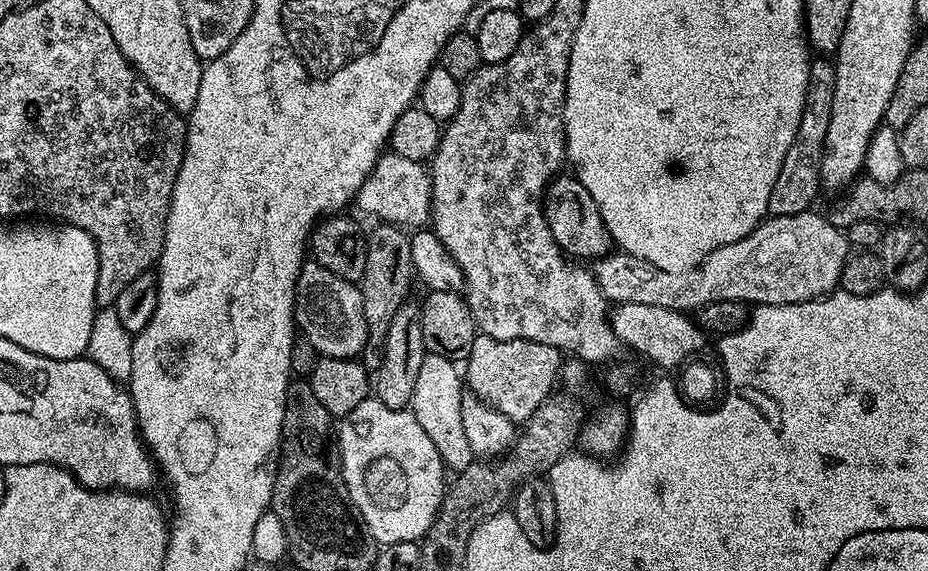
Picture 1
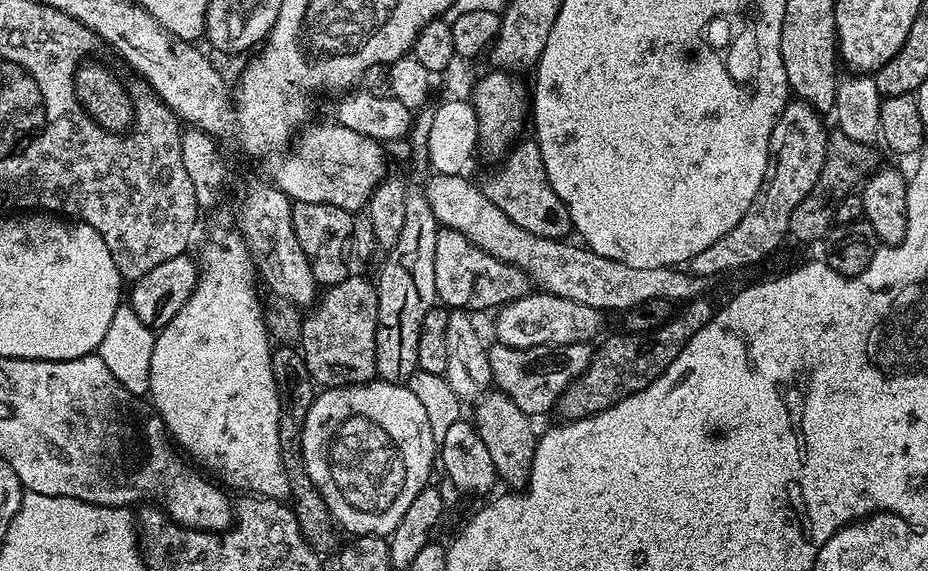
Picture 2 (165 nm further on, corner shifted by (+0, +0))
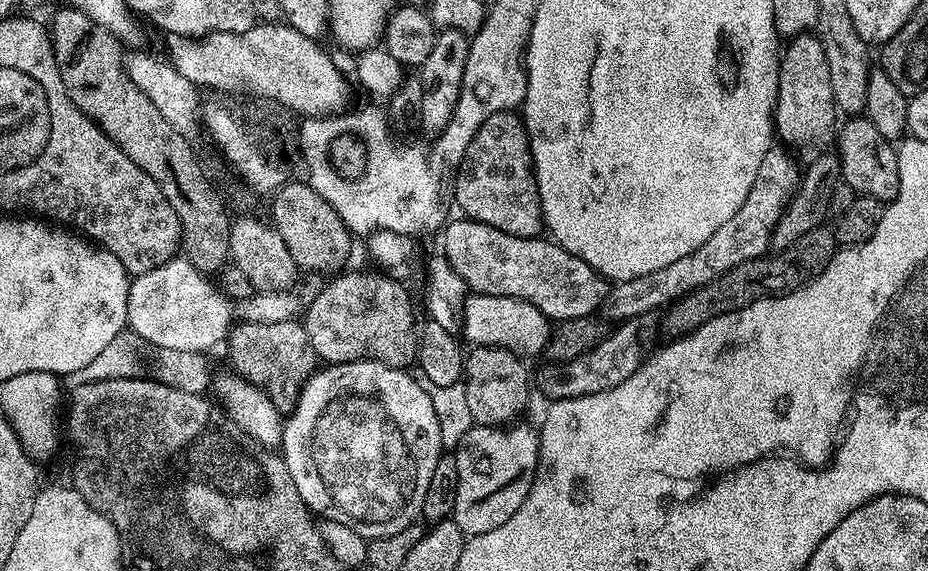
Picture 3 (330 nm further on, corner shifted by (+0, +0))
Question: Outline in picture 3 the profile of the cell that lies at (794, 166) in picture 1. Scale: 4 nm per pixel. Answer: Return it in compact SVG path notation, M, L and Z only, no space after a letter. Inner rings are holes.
M769 149L766 158L762 158L762 166L758 166L758 175L754 178L754 186L750 186L750 194L746 194L746 202L742 202L741 208L723 226L718 226L718 230L714 230L714 234L710 234L702 246L692 248L686 258L676 258L670 262L670 266L662 266L662 270L654 270L650 274L644 272L642 278L613 283L608 289L608 296L600 304L599 315L604 315L601 317L608 322L644 318L647 312L665 309L695 288L701 288L706 282L714 282L714 278L734 270L734 266L759 260L765 255L770 248L772 230L795 196L802 179L801 165L795 159L792 161L787 151L777 150Z

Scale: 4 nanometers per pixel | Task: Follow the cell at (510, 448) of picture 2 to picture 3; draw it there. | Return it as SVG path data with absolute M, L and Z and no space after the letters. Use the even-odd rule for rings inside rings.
M479 346L467 353L462 383L465 386L466 403L473 421L480 426L508 426L528 404L530 372L523 368L521 357L512 355L504 348Z

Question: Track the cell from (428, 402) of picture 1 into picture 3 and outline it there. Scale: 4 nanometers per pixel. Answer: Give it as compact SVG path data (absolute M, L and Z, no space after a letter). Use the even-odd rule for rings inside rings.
M516 422L507 428L504 426L473 426L459 438L454 448L456 457L456 497L452 507L451 519L464 531L465 537L471 538L478 534L484 534L486 530L492 530L494 526L500 526L514 514L520 505L521 497L515 496L508 487L519 478L523 472L531 473L535 469L540 458L540 437L535 427Z

